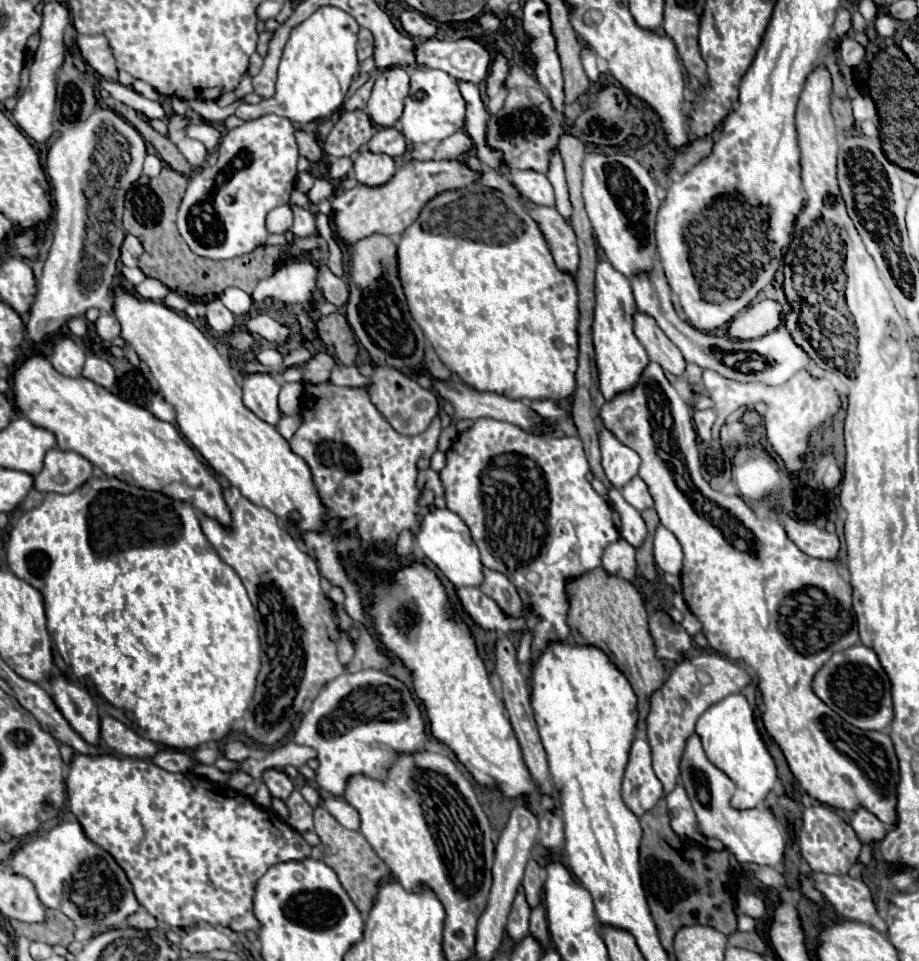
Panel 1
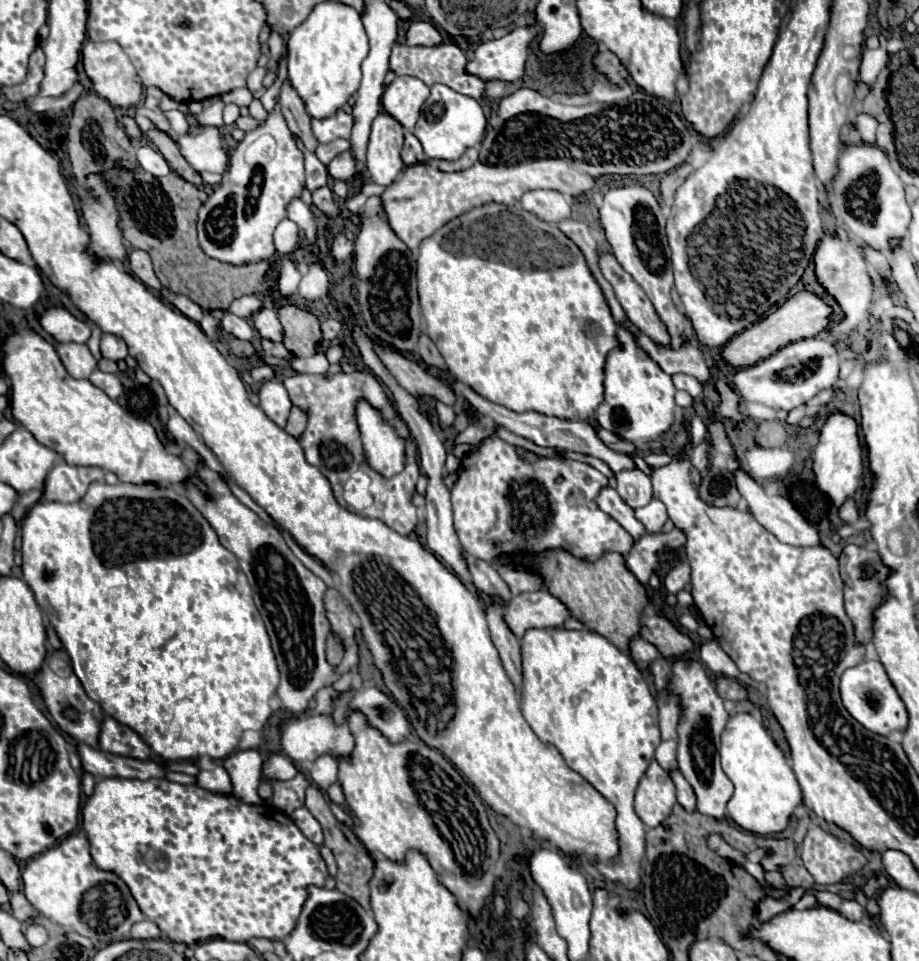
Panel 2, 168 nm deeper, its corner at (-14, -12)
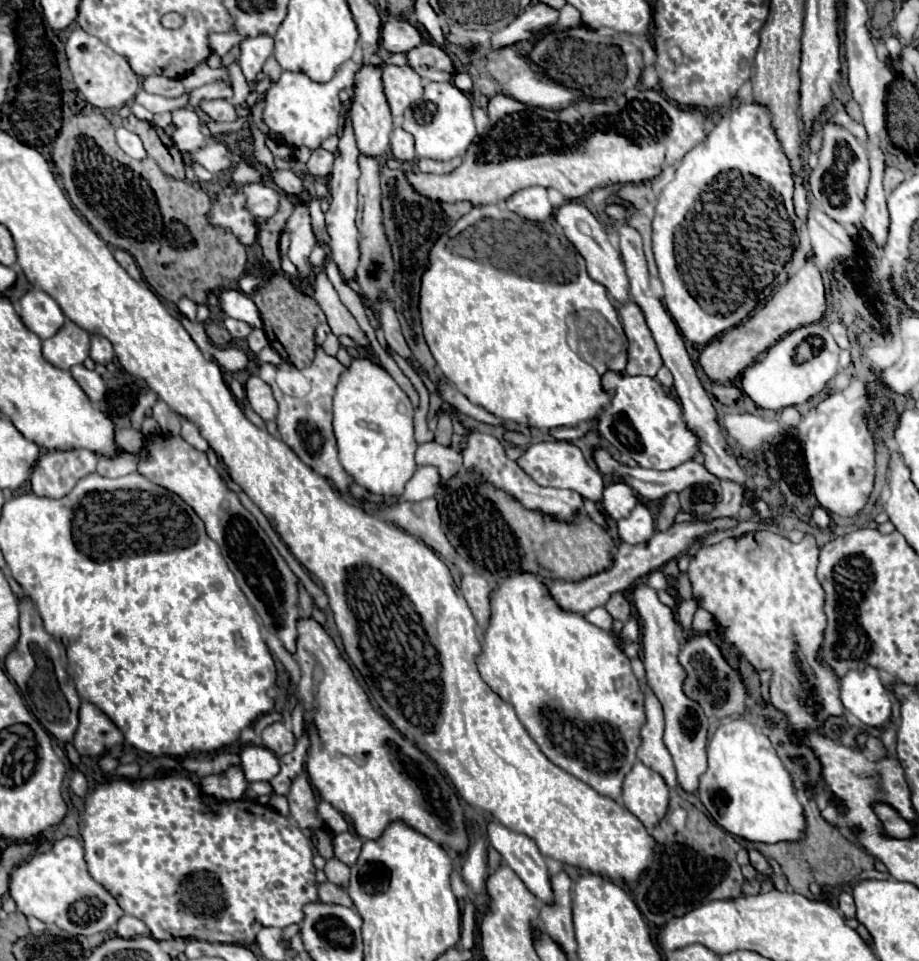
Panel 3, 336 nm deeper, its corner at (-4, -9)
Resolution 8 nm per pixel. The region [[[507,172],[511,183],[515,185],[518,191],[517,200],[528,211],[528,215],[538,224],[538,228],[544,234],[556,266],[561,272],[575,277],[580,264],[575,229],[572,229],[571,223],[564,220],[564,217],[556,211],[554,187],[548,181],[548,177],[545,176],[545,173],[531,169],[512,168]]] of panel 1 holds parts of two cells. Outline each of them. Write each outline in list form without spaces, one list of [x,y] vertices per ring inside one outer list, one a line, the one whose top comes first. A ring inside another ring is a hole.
[[[512,168],[507,170],[510,181],[517,191],[539,206],[555,207],[554,187],[545,173],[531,169]]]
[[[519,192],[517,200],[544,234],[558,269],[575,277],[580,262],[575,229],[572,229],[571,223],[564,220],[556,207],[539,206],[532,203],[532,200],[525,199]]]

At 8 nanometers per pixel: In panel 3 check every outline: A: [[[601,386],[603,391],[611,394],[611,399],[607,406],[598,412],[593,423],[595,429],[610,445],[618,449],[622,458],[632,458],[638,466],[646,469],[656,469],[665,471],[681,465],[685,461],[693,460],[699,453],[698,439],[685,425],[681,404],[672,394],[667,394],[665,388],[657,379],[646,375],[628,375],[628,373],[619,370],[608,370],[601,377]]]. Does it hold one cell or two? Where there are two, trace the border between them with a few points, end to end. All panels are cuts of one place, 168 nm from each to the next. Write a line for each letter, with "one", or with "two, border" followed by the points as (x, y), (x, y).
A: one

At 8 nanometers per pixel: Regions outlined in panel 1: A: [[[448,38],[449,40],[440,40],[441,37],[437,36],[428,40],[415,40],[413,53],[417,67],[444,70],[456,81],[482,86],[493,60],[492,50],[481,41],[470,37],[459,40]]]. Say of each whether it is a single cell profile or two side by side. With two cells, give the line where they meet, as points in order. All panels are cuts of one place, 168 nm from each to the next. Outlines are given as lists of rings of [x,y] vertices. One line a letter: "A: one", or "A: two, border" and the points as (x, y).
A: one

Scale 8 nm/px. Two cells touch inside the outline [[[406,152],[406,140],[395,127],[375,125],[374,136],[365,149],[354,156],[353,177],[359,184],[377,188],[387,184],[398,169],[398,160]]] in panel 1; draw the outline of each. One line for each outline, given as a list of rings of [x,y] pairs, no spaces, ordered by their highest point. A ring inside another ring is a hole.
[[[375,125],[374,136],[365,149],[376,154],[390,155],[398,161],[406,152],[406,140],[395,127],[384,128]]]
[[[368,149],[360,150],[353,159],[353,177],[359,184],[377,188],[387,184],[398,169],[398,162],[387,154],[376,154]]]

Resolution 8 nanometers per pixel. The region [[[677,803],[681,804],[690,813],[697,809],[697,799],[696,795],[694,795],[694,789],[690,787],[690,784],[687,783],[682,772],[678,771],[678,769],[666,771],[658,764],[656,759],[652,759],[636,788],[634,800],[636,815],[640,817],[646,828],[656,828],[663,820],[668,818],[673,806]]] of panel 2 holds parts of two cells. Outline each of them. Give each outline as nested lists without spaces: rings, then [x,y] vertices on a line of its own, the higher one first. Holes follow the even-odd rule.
[[[652,759],[635,792],[634,808],[646,828],[656,828],[677,804],[675,786],[668,771]]]
[[[678,769],[668,771],[668,774],[675,786],[677,803],[681,804],[687,812],[693,812],[693,810],[697,809],[697,799],[696,795],[694,795],[694,789],[690,787],[690,784],[684,779],[682,772],[678,771]]]

